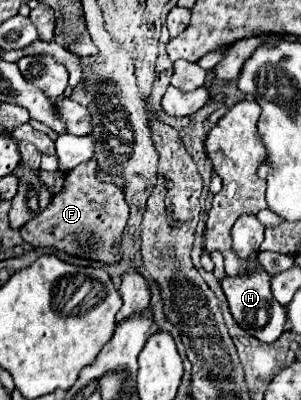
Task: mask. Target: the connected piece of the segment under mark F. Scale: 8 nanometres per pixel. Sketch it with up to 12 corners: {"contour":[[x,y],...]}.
{"contour":[[97,162],[21,228],[35,248],[113,264],[129,206]]}

